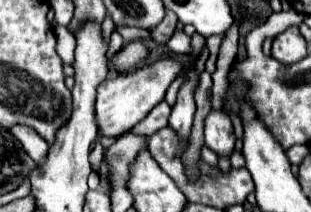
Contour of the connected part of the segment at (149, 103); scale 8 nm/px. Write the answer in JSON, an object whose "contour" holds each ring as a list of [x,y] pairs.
{"contour":[[[162,58],[156,60],[150,66],[136,68],[134,72],[120,74],[116,78],[106,78],[98,86],[98,100],[96,100],[96,120],[104,136],[120,136],[128,132],[132,126],[136,126],[146,114],[164,100],[164,94],[172,80],[176,80],[184,72],[182,62],[174,58]]]}

